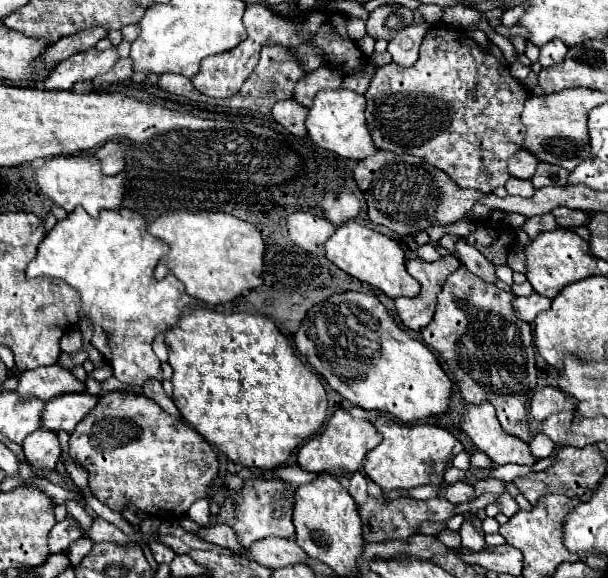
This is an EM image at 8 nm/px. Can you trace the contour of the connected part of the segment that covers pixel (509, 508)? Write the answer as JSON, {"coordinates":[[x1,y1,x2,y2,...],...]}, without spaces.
{"coordinates":[[502,492,502,494,496,494,496,502,494,502,498,508,500,508,500,512,502,514,506,514,508,518,510,516,514,516,520,508,518,508,518,504,516,504,516,500,508,494,508,492]]}

